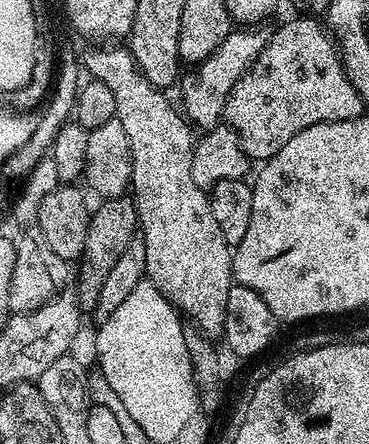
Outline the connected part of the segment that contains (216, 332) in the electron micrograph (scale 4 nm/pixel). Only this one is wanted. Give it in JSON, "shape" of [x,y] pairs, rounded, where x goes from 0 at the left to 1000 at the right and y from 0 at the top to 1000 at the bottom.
{"shape":[[[257,106],[230,128],[230,155],[249,176],[279,182],[317,232],[312,270],[339,286],[350,304],[360,394],[352,432],[369,462],[374,523],[393,547],[396,631],[409,633],[436,655],[450,678],[463,680],[504,721],[534,727],[545,745],[583,764],[602,752],[610,727],[610,682],[631,640],[626,619],[629,554],[610,547],[588,493],[577,493],[577,466],[564,428],[550,426],[523,399],[523,306],[509,266],[482,243],[463,239],[455,212],[415,187],[404,187],[377,158],[352,108],[301,110],[312,106]]]}

